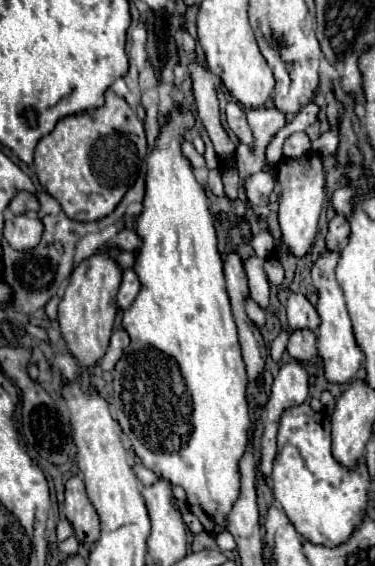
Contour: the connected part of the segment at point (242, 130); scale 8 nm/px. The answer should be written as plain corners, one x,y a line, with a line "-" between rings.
229,102
229,104
227,104
225,114
227,114
229,128
235,132
235,136
237,136
241,142
245,142
245,144
253,146
253,134
251,134
251,128
249,128
249,124
247,124
245,110
243,110
239,104

